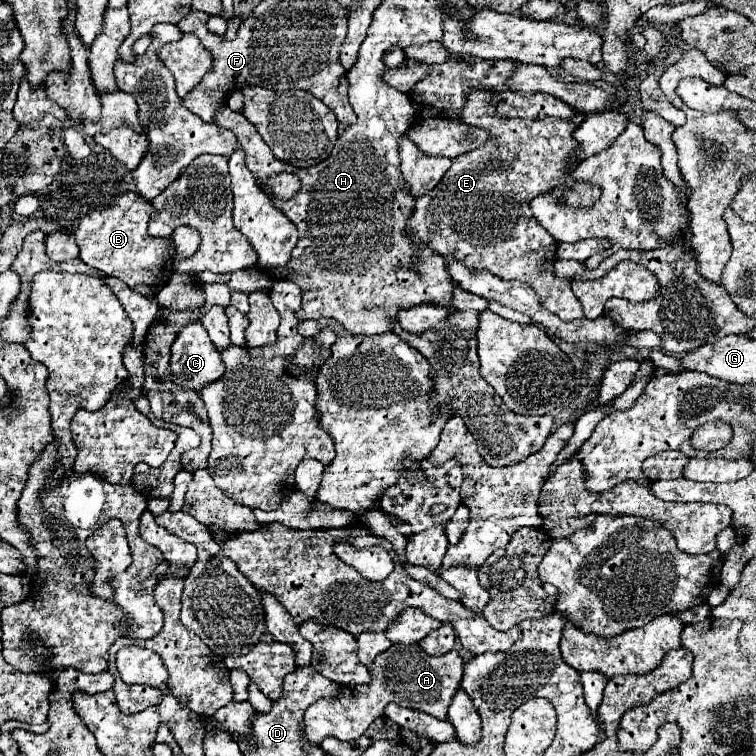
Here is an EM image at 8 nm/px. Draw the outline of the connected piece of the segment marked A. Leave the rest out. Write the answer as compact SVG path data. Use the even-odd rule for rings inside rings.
M392 644L388 652L382 652L370 666L370 684L342 686L342 692L338 696L316 700L304 712L306 736L314 744L320 744L326 736L334 736L346 742L358 740L374 722L374 718L384 716L386 704L390 702L426 712L442 720L446 718L450 700L460 686L462 670L464 662L456 650L444 656L426 656L426 652L422 652L418 644Z

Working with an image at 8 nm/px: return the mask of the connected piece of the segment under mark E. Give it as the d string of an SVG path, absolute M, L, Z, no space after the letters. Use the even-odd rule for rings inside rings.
M470 92L457 121L490 131L490 138L482 148L456 156L432 192L416 198L416 210L406 232L410 240L428 244L444 258L460 258L466 266L486 268L502 280L530 284L544 308L560 316L560 320L584 318L582 306L570 288L572 280L552 272L556 240L534 220L528 206L534 196L570 180L570 170L564 164L576 146L572 132L582 124L584 116L576 114L570 122L558 118L504 120L494 110L488 92Z

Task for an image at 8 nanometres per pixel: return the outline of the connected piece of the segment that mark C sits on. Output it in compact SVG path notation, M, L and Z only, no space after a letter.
M194 320L184 328L180 328L172 344L170 366L174 382L184 388L192 388L196 392L204 384L214 382L224 374L220 352L218 348L214 348L200 320Z

